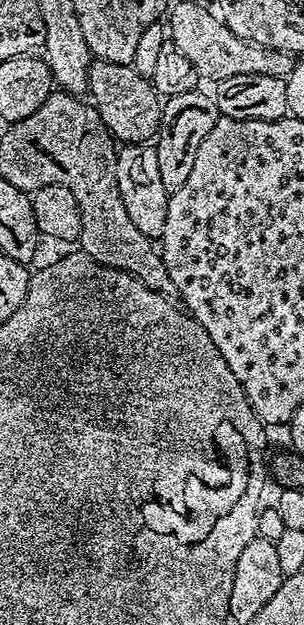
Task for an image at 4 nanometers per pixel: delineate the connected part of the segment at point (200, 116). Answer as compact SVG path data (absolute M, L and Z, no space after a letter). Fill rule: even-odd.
M202 89L186 91L180 95L172 95L162 104L159 132L153 146L157 153L157 162L161 181L170 193L181 189L185 180L193 170L193 161L197 158L197 149L201 149L201 141L205 141L209 129L221 118L214 98Z

